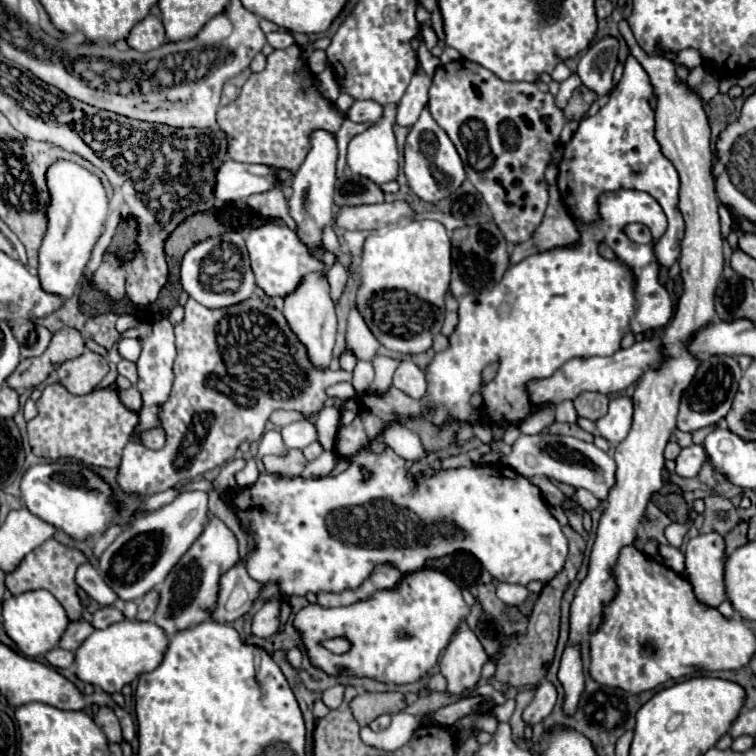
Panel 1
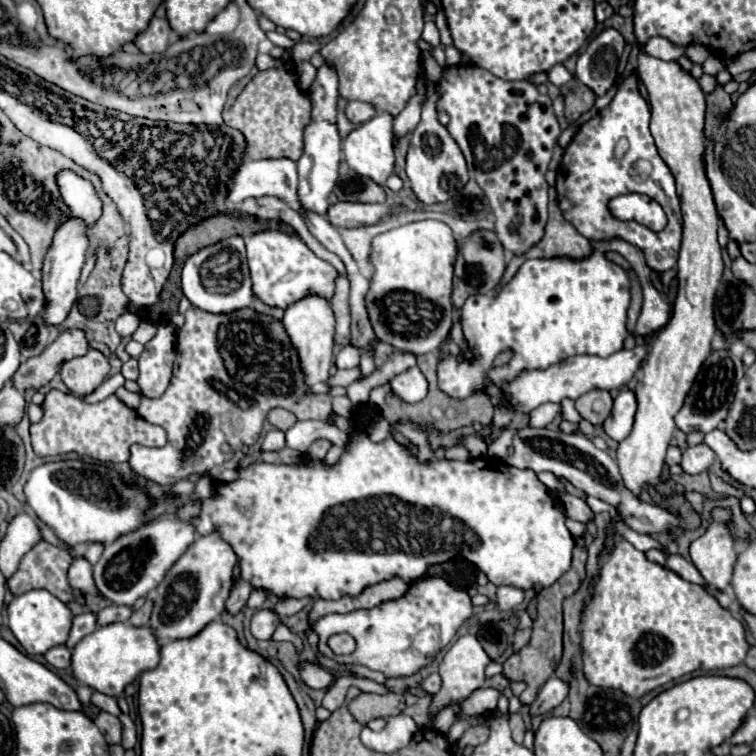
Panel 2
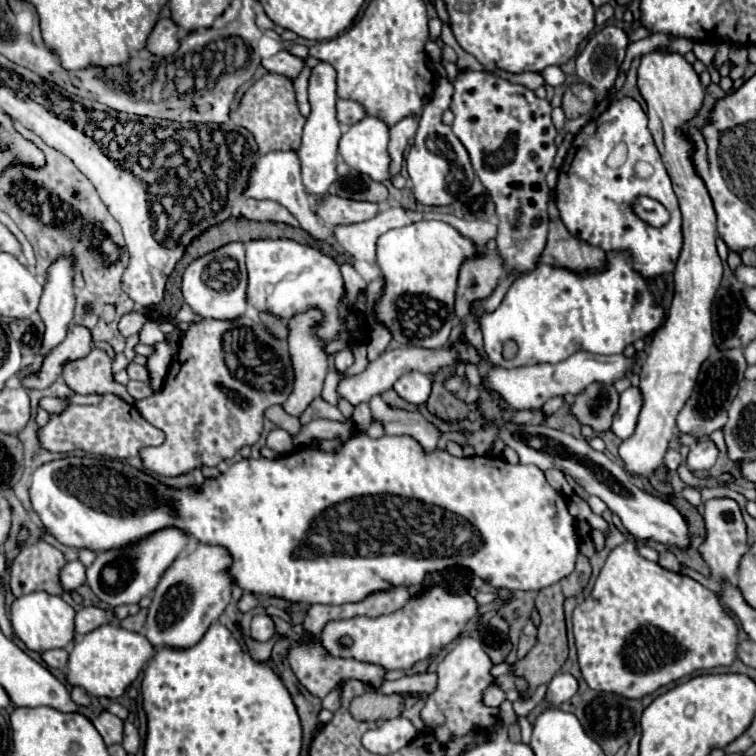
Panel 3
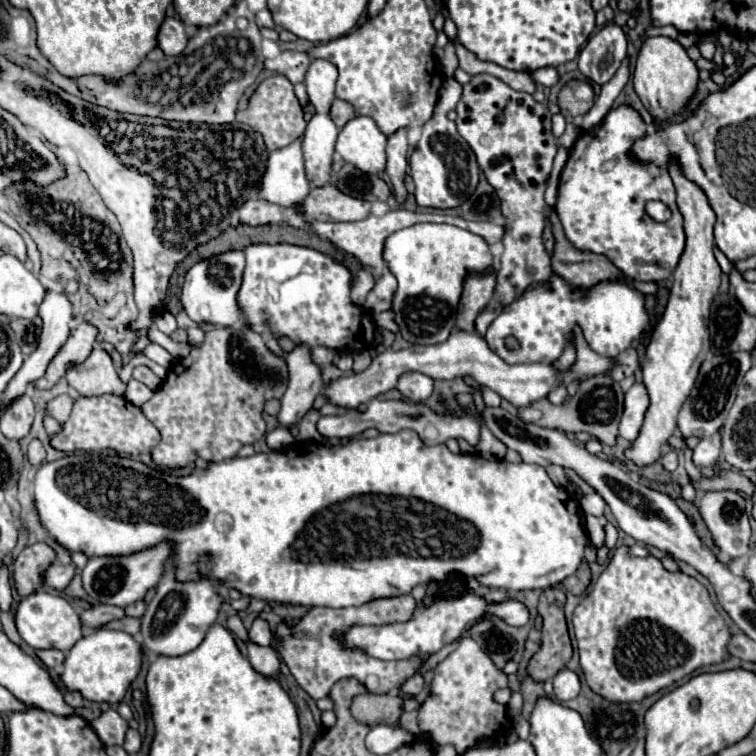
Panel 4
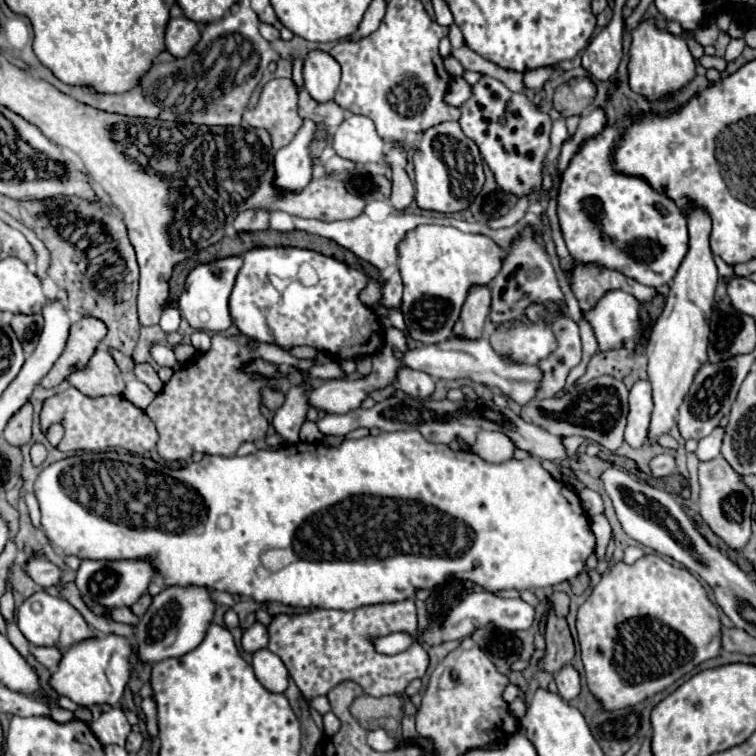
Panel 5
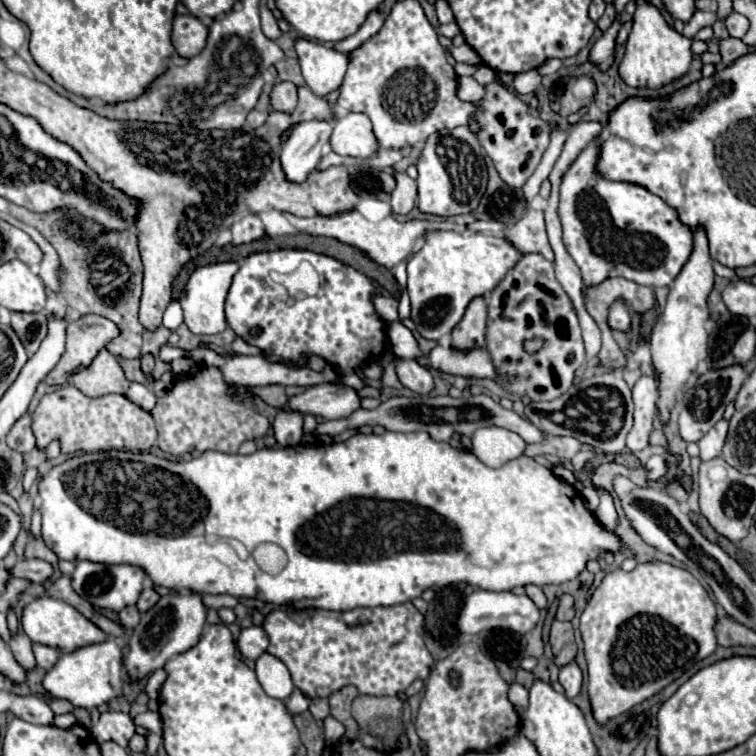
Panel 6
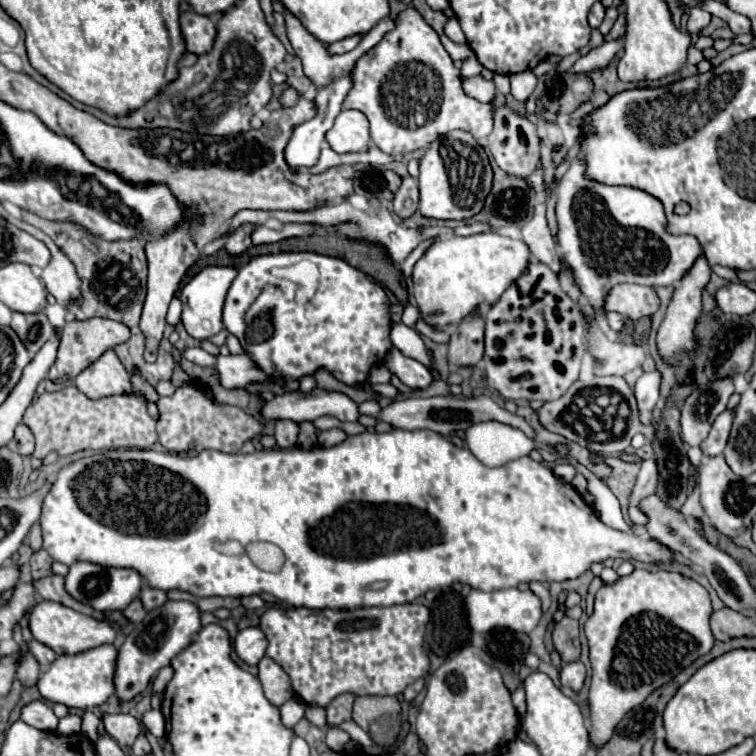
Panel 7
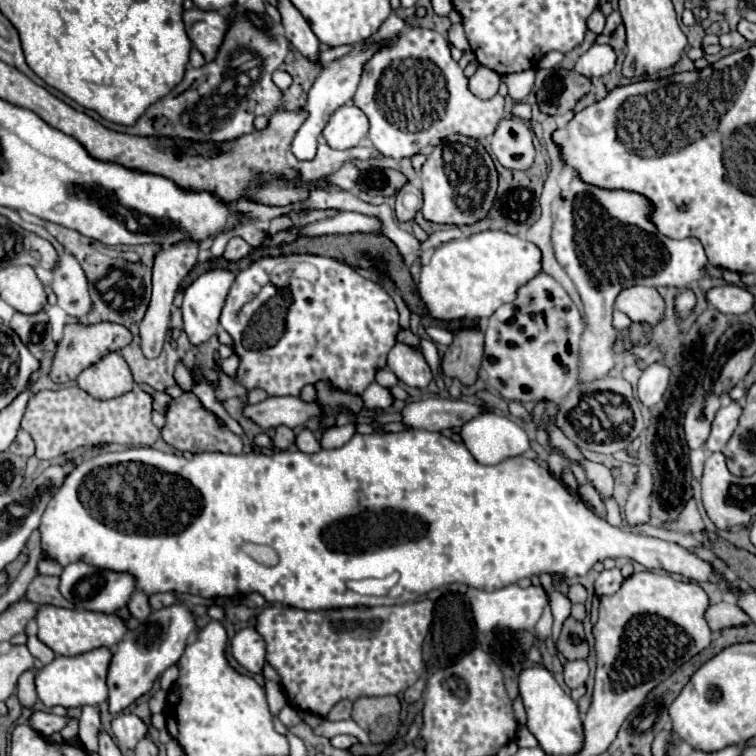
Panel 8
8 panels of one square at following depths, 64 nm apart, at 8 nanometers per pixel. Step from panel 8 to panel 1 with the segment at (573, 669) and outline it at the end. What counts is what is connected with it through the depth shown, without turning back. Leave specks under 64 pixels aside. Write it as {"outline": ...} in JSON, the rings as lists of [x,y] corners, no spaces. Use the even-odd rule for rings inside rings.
{"outline":[[[542,680],[536,688],[534,700],[526,706],[526,710],[522,712],[522,720],[530,726],[542,722],[554,708],[556,704],[556,688],[554,684],[550,684],[548,680]]]}

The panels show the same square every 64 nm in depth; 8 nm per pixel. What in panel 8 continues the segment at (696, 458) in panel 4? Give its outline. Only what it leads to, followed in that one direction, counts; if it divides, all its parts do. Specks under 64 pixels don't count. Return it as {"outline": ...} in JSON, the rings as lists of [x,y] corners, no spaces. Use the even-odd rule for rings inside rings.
{"outline":[[[728,402],[718,410],[718,414],[712,422],[712,432],[706,440],[706,448],[710,452],[722,452],[722,448],[726,446],[726,442],[730,440],[734,428],[738,424],[740,412],[742,412],[742,408],[738,402]]]}

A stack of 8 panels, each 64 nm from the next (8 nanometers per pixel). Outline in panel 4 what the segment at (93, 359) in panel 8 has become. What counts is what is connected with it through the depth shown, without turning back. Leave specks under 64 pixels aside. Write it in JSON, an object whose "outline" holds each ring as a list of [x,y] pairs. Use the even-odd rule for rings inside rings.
{"outline":[[[80,322],[70,332],[70,336],[68,336],[66,344],[60,348],[60,352],[50,360],[44,378],[36,380],[34,386],[38,386],[38,388],[52,388],[66,374],[66,370],[72,364],[82,364],[88,358],[88,354],[92,352],[92,348],[94,348],[96,332],[98,330],[94,326],[90,326],[86,322]]]}

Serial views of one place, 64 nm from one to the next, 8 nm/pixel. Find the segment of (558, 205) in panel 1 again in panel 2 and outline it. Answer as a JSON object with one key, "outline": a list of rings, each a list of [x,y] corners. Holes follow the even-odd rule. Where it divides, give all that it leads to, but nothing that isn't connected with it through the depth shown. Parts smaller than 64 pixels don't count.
{"outline":[[[550,188],[548,224],[544,228],[544,236],[540,238],[538,244],[528,248],[528,252],[524,252],[520,256],[512,256],[502,282],[508,282],[526,258],[552,258],[552,256],[584,258],[590,252],[592,252],[592,246],[590,246],[588,238],[580,236],[580,232],[576,232],[576,228],[572,224],[568,224],[568,220],[564,220],[562,212],[558,208],[558,200],[556,200],[556,188]]]}

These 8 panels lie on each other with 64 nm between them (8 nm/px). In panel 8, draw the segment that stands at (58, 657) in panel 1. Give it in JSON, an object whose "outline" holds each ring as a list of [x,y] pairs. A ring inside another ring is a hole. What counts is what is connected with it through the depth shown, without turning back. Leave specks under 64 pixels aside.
{"outline":[[[30,636],[28,638],[28,650],[30,650],[30,654],[34,656],[34,658],[38,658],[40,660],[40,664],[48,664],[48,662],[52,662],[54,660],[54,652],[46,646],[46,644],[42,644],[36,636]]]}

